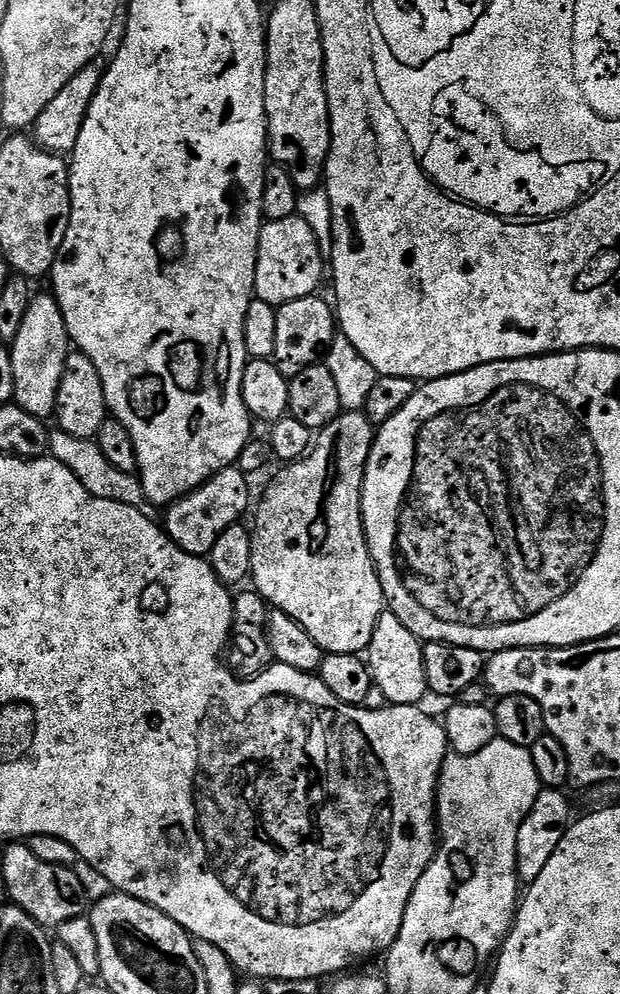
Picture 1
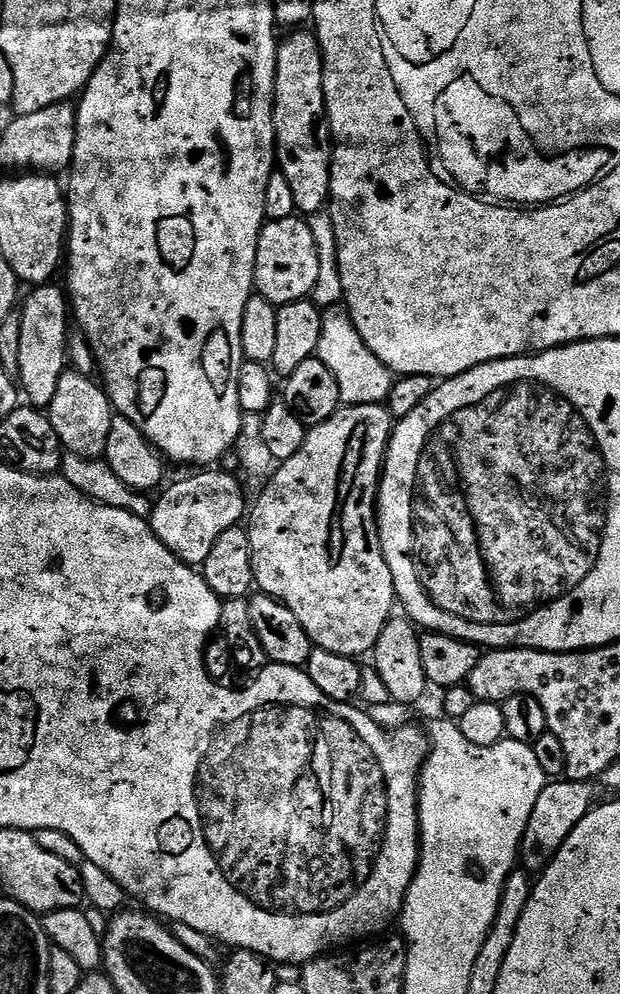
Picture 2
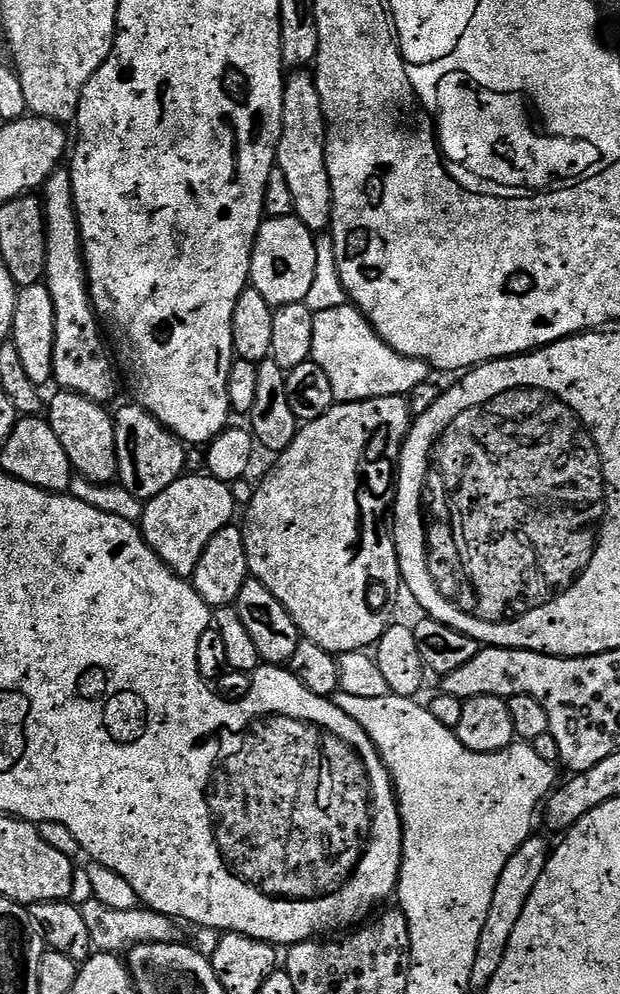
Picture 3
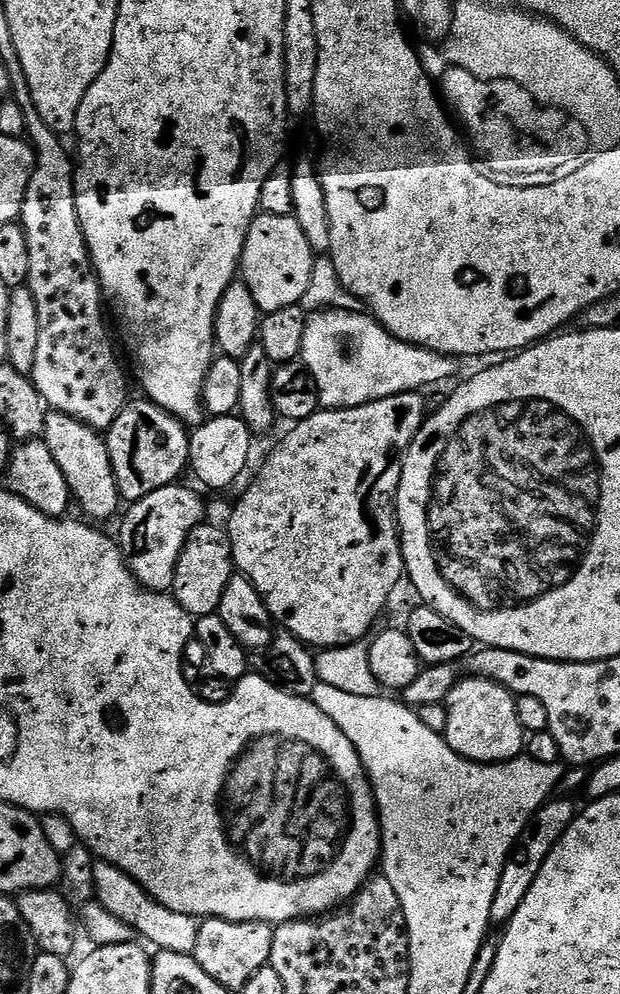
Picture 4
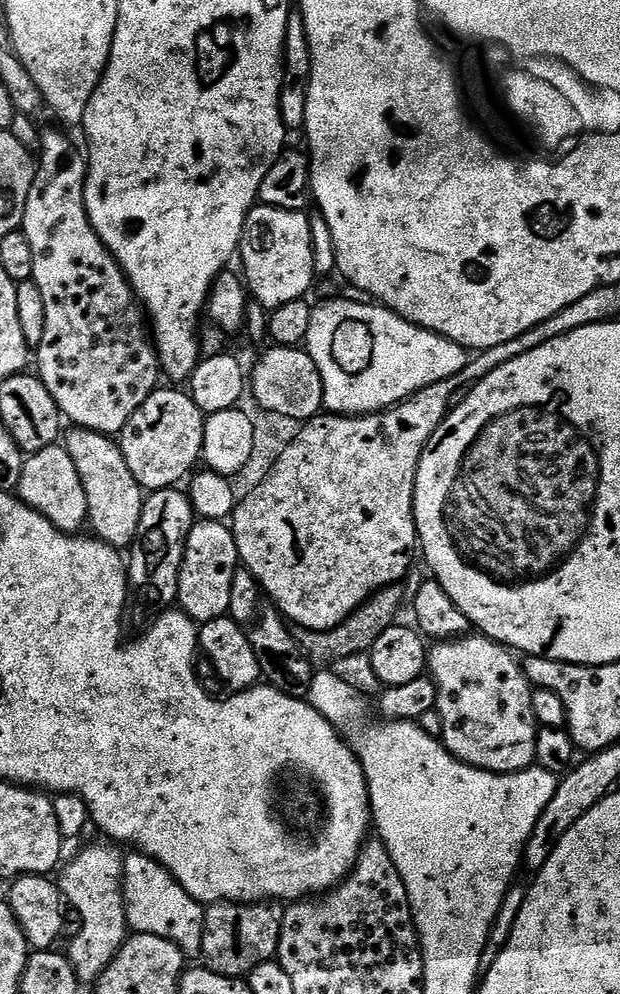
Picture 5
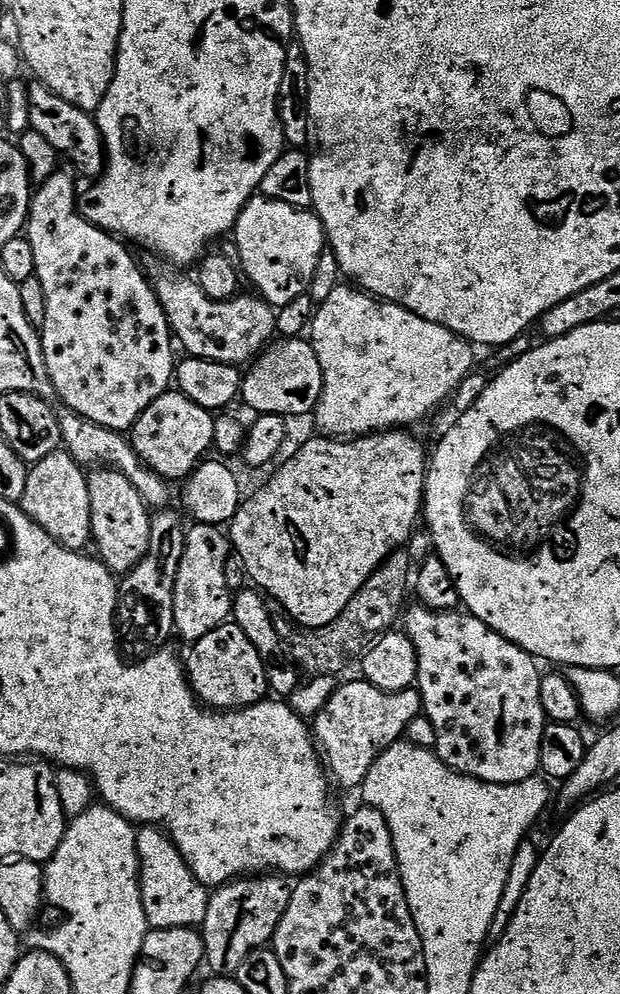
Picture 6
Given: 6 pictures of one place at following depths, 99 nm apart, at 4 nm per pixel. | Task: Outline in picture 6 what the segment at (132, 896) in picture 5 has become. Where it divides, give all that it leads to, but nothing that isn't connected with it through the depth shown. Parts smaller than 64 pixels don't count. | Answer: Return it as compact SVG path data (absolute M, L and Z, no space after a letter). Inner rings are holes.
M145 825L137 831L136 845L140 858L143 909L146 910L149 927L154 930L201 927L206 916L209 891L194 878L167 833L155 825Z

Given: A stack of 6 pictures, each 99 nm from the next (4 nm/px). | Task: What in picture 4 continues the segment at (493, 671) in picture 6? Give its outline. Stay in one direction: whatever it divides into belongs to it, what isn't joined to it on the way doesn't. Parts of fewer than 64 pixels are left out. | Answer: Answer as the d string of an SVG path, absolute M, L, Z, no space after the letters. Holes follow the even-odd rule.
M487 678L479 679L461 679L452 687L446 701L448 721L442 725L442 735L458 755L474 764L502 764L506 760L517 759L526 748L526 733L518 714L517 697L509 688L504 688Z

